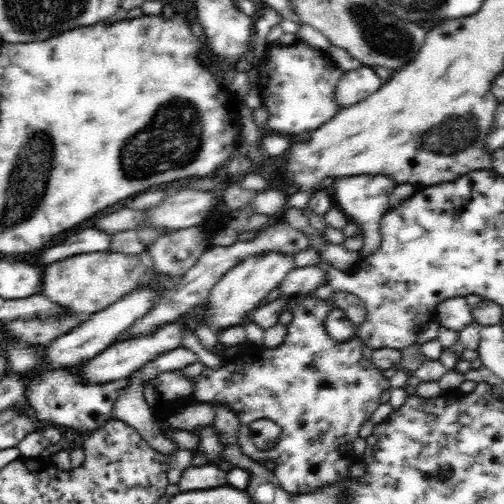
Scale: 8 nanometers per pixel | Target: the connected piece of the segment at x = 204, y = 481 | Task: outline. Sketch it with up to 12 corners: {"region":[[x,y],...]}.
{"region":[[190,465],[180,492],[227,485],[225,467]]}

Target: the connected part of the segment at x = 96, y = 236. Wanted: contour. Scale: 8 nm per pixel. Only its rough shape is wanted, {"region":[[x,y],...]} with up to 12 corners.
{"region":[[88,228],[30,261],[44,266],[92,251],[110,251],[113,234]]}

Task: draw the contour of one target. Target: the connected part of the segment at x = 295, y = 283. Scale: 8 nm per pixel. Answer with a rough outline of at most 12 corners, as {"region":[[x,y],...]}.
{"region":[[322,266],[296,267],[278,284],[285,296],[328,284]]}

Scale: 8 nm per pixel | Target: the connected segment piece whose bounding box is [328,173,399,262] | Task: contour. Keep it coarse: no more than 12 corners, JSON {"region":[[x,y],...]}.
{"region":[[389,174],[343,176],[333,204],[365,233],[360,262],[382,246],[379,222],[399,184]]}

